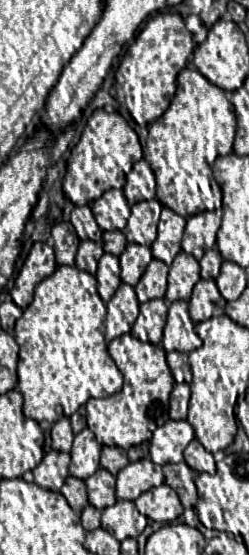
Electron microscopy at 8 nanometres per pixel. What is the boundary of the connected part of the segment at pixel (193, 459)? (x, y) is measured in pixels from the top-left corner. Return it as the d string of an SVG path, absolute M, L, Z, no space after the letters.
M191 441L185 449L185 463L199 471L199 473L209 473L209 475L215 475L215 459L211 453L207 453L203 449L203 445L199 441Z

